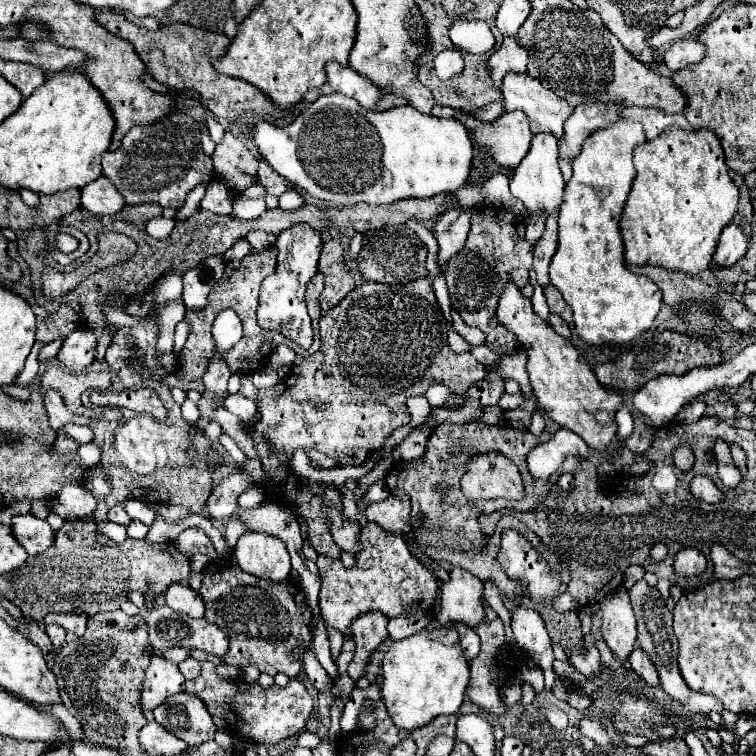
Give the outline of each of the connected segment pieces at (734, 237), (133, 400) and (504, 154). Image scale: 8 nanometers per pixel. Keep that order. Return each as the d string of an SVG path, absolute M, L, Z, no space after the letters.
M737 224L725 226L725 230L721 232L717 250L713 254L713 262L721 264L721 266L733 266L737 260L741 260L745 256L747 244L749 244L747 236Z
M139 388L139 390L125 390L121 393L106 392L101 396L103 400L107 400L109 406L117 406L117 408L129 408L129 410L147 410L155 420L163 422L167 420L167 410L161 404L161 400L157 398L155 392L151 392L149 388Z
M455 112L459 120L463 120L469 130L473 130L475 140L481 144L483 150L491 150L493 160L501 166L515 168L531 148L531 130L529 118L525 112L507 112L505 116L497 118L495 122L479 122L467 114Z

